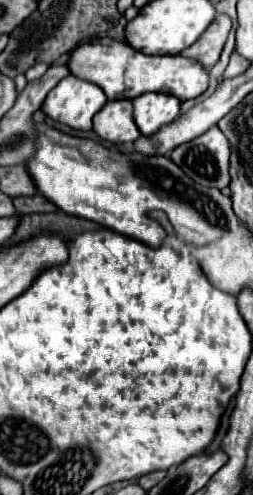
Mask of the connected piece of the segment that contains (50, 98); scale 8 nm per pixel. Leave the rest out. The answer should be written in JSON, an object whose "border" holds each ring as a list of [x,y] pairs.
{"border":[[[67,75],[43,101],[43,113],[77,131],[89,131],[93,115],[107,103],[101,87]]]}

